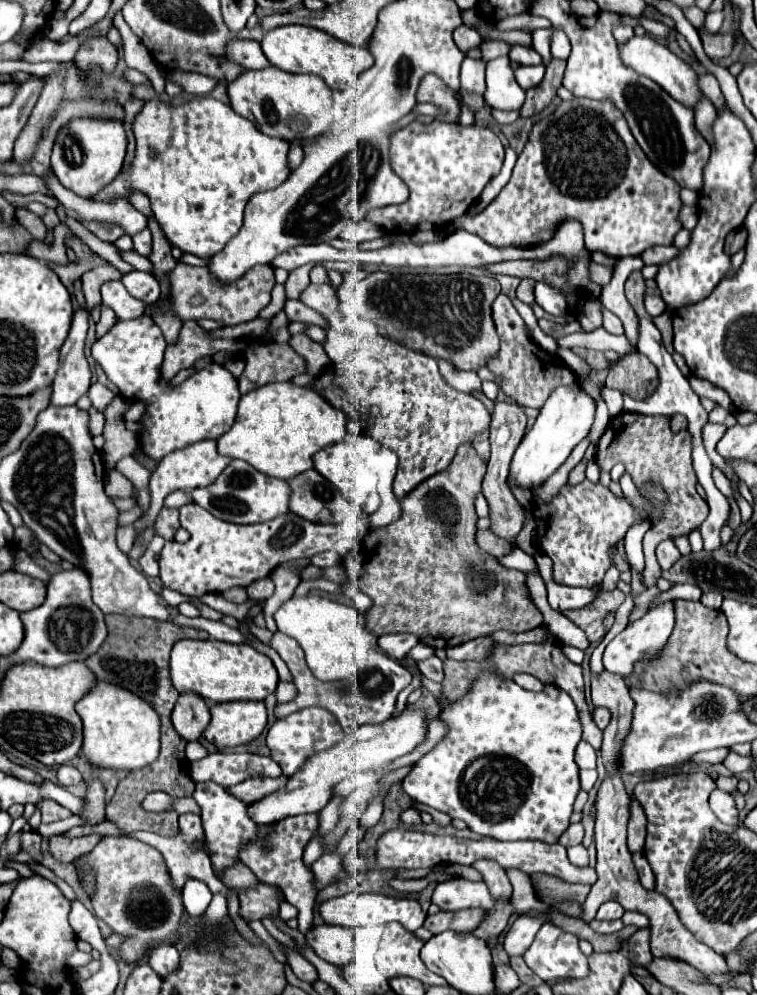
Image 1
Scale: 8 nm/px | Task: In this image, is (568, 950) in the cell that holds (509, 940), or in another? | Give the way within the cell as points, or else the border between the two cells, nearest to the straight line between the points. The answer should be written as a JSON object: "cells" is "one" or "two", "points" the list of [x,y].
{"cells":"two","points":[[524,957],[525,952],[530,948],[534,940],[536,939],[536,935],[540,931],[542,924],[545,923]]}

